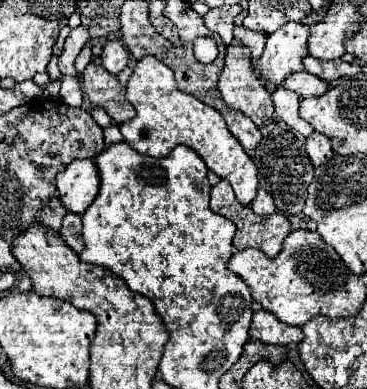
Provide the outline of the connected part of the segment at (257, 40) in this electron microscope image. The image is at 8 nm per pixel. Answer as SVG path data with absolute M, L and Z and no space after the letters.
M237 26L237 28L235 28L235 38L241 40L241 42L251 50L253 70L255 70L255 74L259 76L259 72L257 72L257 68L255 68L255 60L257 60L257 58L261 56L261 52L263 52L263 44L265 44L263 34L261 34L261 32L251 32L251 30L243 28L243 26Z

